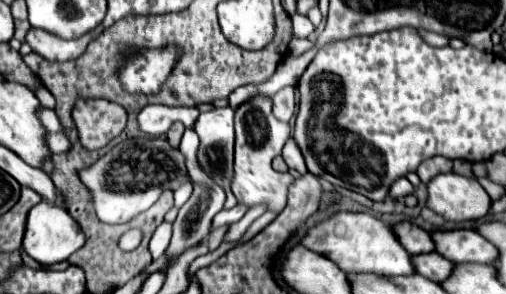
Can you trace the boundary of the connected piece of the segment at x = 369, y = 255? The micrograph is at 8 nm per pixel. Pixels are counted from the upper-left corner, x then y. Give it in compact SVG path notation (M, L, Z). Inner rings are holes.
M346 211L334 213L328 219L316 223L316 227L308 229L306 235L300 239L300 243L310 251L332 259L332 263L336 263L342 271L376 273L386 277L414 273L410 253L404 251L392 229L368 213L346 213Z

